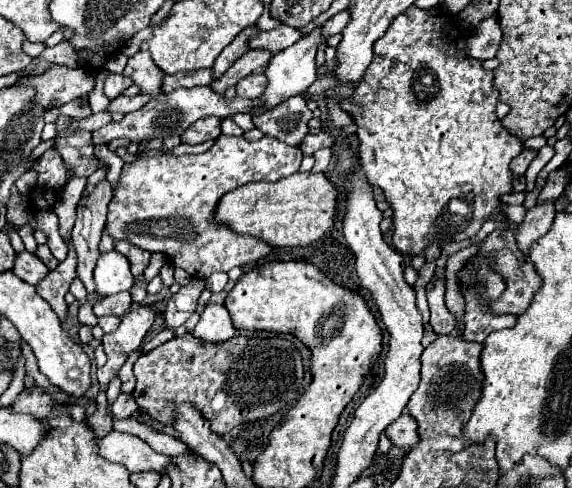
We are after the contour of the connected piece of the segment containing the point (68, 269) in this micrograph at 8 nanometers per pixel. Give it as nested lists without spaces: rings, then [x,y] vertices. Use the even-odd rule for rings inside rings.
[[[72,243],[68,245],[68,257],[66,261],[62,261],[52,273],[48,273],[38,285],[36,291],[42,299],[46,299],[50,303],[50,307],[54,307],[56,315],[60,319],[66,317],[68,313],[68,305],[64,301],[64,295],[70,289],[70,283],[76,279],[76,251],[72,251]]]

